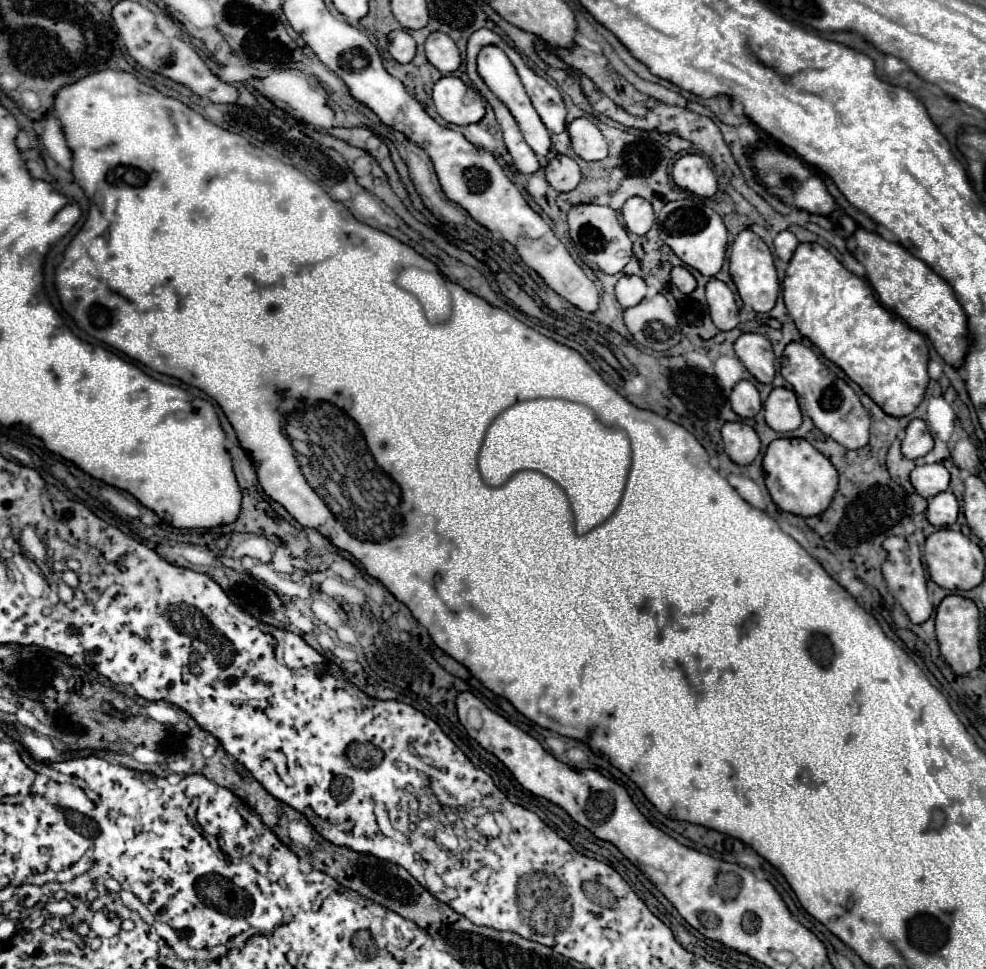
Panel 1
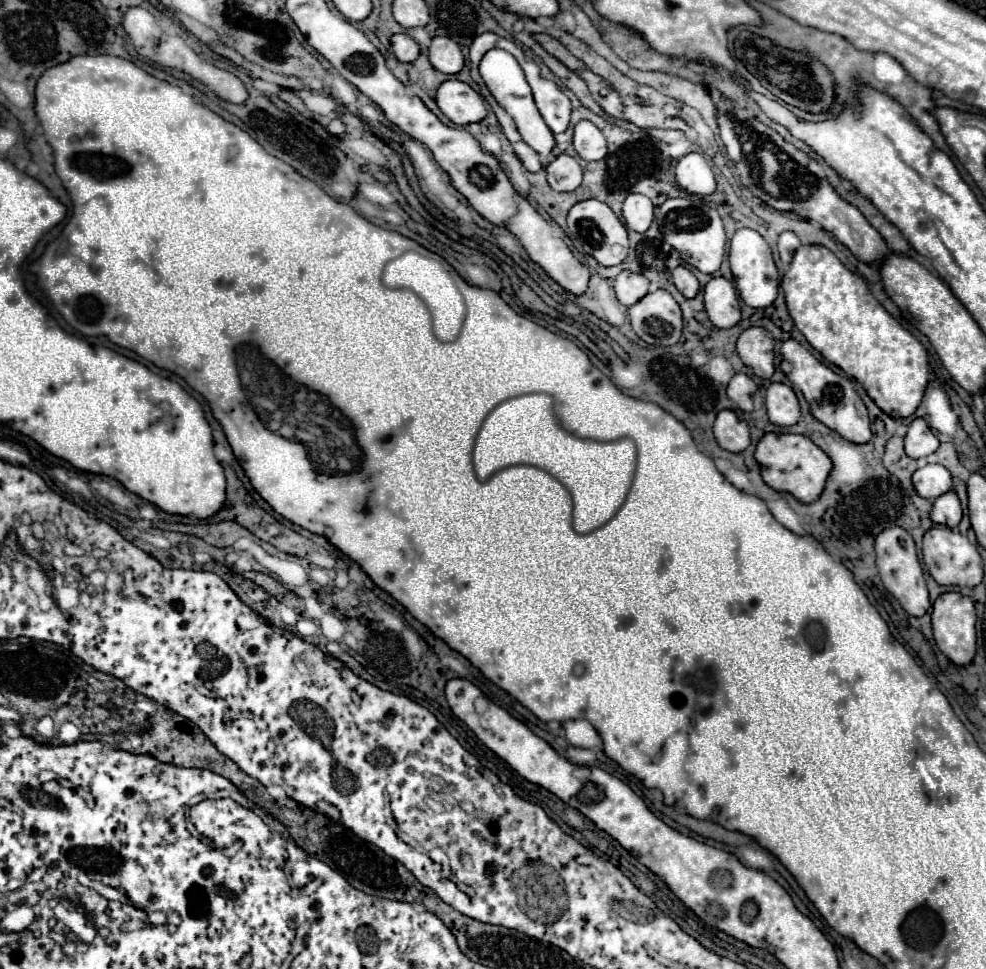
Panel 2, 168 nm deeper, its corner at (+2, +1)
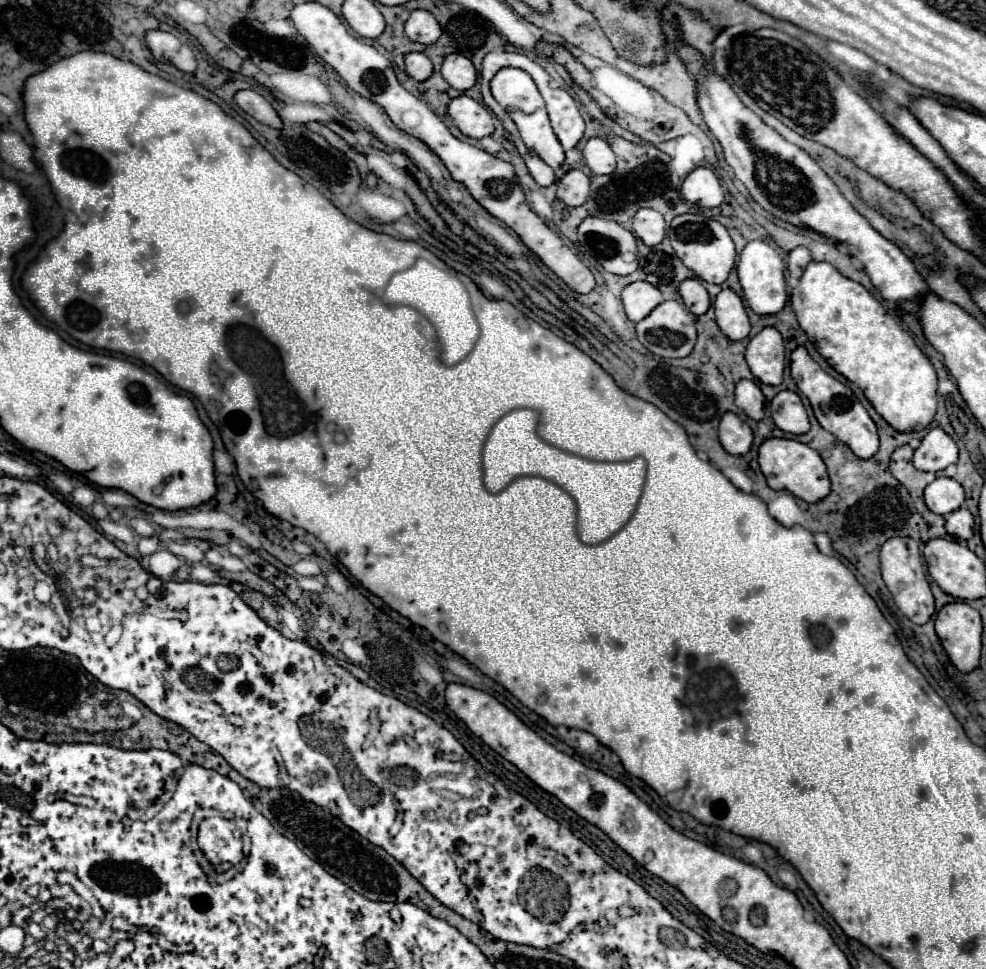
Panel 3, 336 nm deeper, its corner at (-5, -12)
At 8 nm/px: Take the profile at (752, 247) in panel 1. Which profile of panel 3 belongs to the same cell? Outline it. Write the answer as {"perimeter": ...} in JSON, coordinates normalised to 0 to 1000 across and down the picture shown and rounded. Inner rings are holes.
{"perimeter":[[[763,248],[757,252],[748,266],[748,287],[755,297],[755,305],[759,310],[759,316],[767,324],[787,324],[795,318],[799,303],[797,303],[797,293],[795,293],[795,270],[791,262],[775,248]]]}

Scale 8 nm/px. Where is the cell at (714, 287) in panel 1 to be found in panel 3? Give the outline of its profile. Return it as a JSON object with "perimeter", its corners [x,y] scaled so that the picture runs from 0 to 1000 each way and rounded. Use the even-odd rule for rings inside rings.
{"perimeter":[[[732,297],[732,301],[724,310],[726,332],[740,351],[755,351],[761,345],[761,330],[755,320],[755,312],[740,297]]]}

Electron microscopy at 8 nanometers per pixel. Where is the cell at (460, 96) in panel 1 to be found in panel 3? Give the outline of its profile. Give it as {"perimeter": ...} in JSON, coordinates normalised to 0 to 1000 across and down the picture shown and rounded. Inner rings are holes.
{"perimeter":[[[465,99],[454,109],[458,128],[477,142],[491,142],[501,136],[501,122],[495,111],[475,99]]]}

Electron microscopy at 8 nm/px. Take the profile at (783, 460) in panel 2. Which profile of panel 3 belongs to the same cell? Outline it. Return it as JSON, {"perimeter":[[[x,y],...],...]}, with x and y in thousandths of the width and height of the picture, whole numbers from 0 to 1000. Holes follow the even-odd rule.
{"perimeter":[[[777,452],[769,464],[769,479],[783,506],[799,506],[817,518],[830,518],[842,508],[842,493],[830,466],[803,452]]]}

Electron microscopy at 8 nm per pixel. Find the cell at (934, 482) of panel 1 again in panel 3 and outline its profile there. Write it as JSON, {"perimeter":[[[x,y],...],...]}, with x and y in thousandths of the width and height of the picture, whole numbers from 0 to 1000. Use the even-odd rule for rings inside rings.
{"perimeter":[[[953,491],[939,502],[937,516],[945,528],[959,533],[978,520],[978,504],[970,495]]]}

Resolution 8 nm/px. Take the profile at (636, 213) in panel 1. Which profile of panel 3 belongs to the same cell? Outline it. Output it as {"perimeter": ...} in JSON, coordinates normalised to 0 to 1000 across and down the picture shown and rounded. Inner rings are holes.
{"perimeter":[[[651,215],[643,223],[643,241],[655,252],[655,254],[665,254],[671,250],[675,241],[675,231],[669,219],[661,215]]]}

